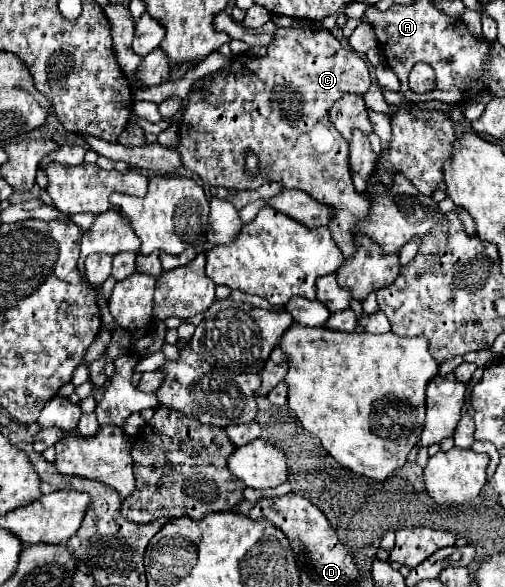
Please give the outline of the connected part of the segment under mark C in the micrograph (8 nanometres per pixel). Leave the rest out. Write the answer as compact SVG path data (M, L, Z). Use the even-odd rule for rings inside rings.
M279 29L275 31L275 43L267 47L267 57L257 59L249 53L235 55L227 69L221 69L205 77L203 91L189 95L185 115L179 123L179 155L183 165L195 171L205 183L231 189L257 189L267 181L277 181L287 189L301 189L325 205L337 209L333 225L329 225L335 243L345 259L355 253L355 237L363 233L363 223L369 215L369 201L353 189L349 169L349 145L333 129L329 121L329 109L345 93L363 95L371 85L371 77L365 59L341 47L341 43L329 31L313 29ZM251 149L259 157L257 177L245 173L245 151Z

